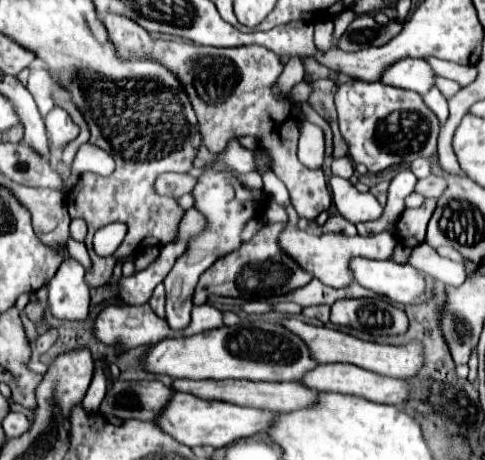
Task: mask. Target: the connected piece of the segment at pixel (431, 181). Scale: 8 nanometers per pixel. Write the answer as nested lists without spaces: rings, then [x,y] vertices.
[[[428,176],[428,178],[422,178],[416,182],[416,188],[414,192],[422,194],[424,198],[438,198],[446,188],[446,182],[442,178],[436,178],[436,176]]]

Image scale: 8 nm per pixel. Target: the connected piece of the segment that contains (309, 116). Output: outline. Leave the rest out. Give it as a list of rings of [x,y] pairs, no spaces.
[[[302,102],[298,108],[300,108],[300,118],[322,126],[322,130],[324,130],[324,134],[326,134],[326,154],[332,154],[332,131],[330,126],[328,126],[328,122],[322,120],[322,118],[318,116],[318,112],[316,112],[308,102]]]

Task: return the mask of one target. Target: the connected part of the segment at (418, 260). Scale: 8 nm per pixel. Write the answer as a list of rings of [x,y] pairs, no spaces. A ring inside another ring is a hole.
[[[426,242],[412,248],[412,254],[408,256],[406,264],[410,264],[412,268],[416,268],[422,274],[428,274],[428,276],[442,280],[444,284],[452,284],[452,286],[462,284],[466,278],[466,268],[462,262],[454,262],[438,256]]]

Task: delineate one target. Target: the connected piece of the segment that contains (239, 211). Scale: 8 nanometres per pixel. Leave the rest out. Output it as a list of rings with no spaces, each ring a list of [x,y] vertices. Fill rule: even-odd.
[[[212,164],[204,166],[204,172],[198,176],[196,186],[192,188],[192,196],[194,196],[194,208],[198,212],[202,212],[206,218],[206,228],[200,234],[190,238],[186,252],[176,260],[174,268],[170,270],[170,274],[164,280],[166,320],[174,330],[184,328],[190,322],[190,310],[194,306],[192,294],[198,284],[200,274],[206,272],[218,258],[238,250],[238,246],[242,244],[240,234],[242,234],[246,222],[264,214],[264,206],[266,206],[264,202],[254,200],[252,188],[248,188],[246,184],[242,184],[236,176],[232,176],[228,172],[216,172],[212,168]]]

